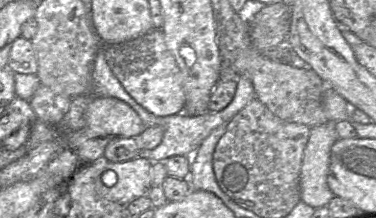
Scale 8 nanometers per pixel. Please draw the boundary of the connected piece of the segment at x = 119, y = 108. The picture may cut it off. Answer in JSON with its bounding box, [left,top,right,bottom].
[85,97,145,138]

